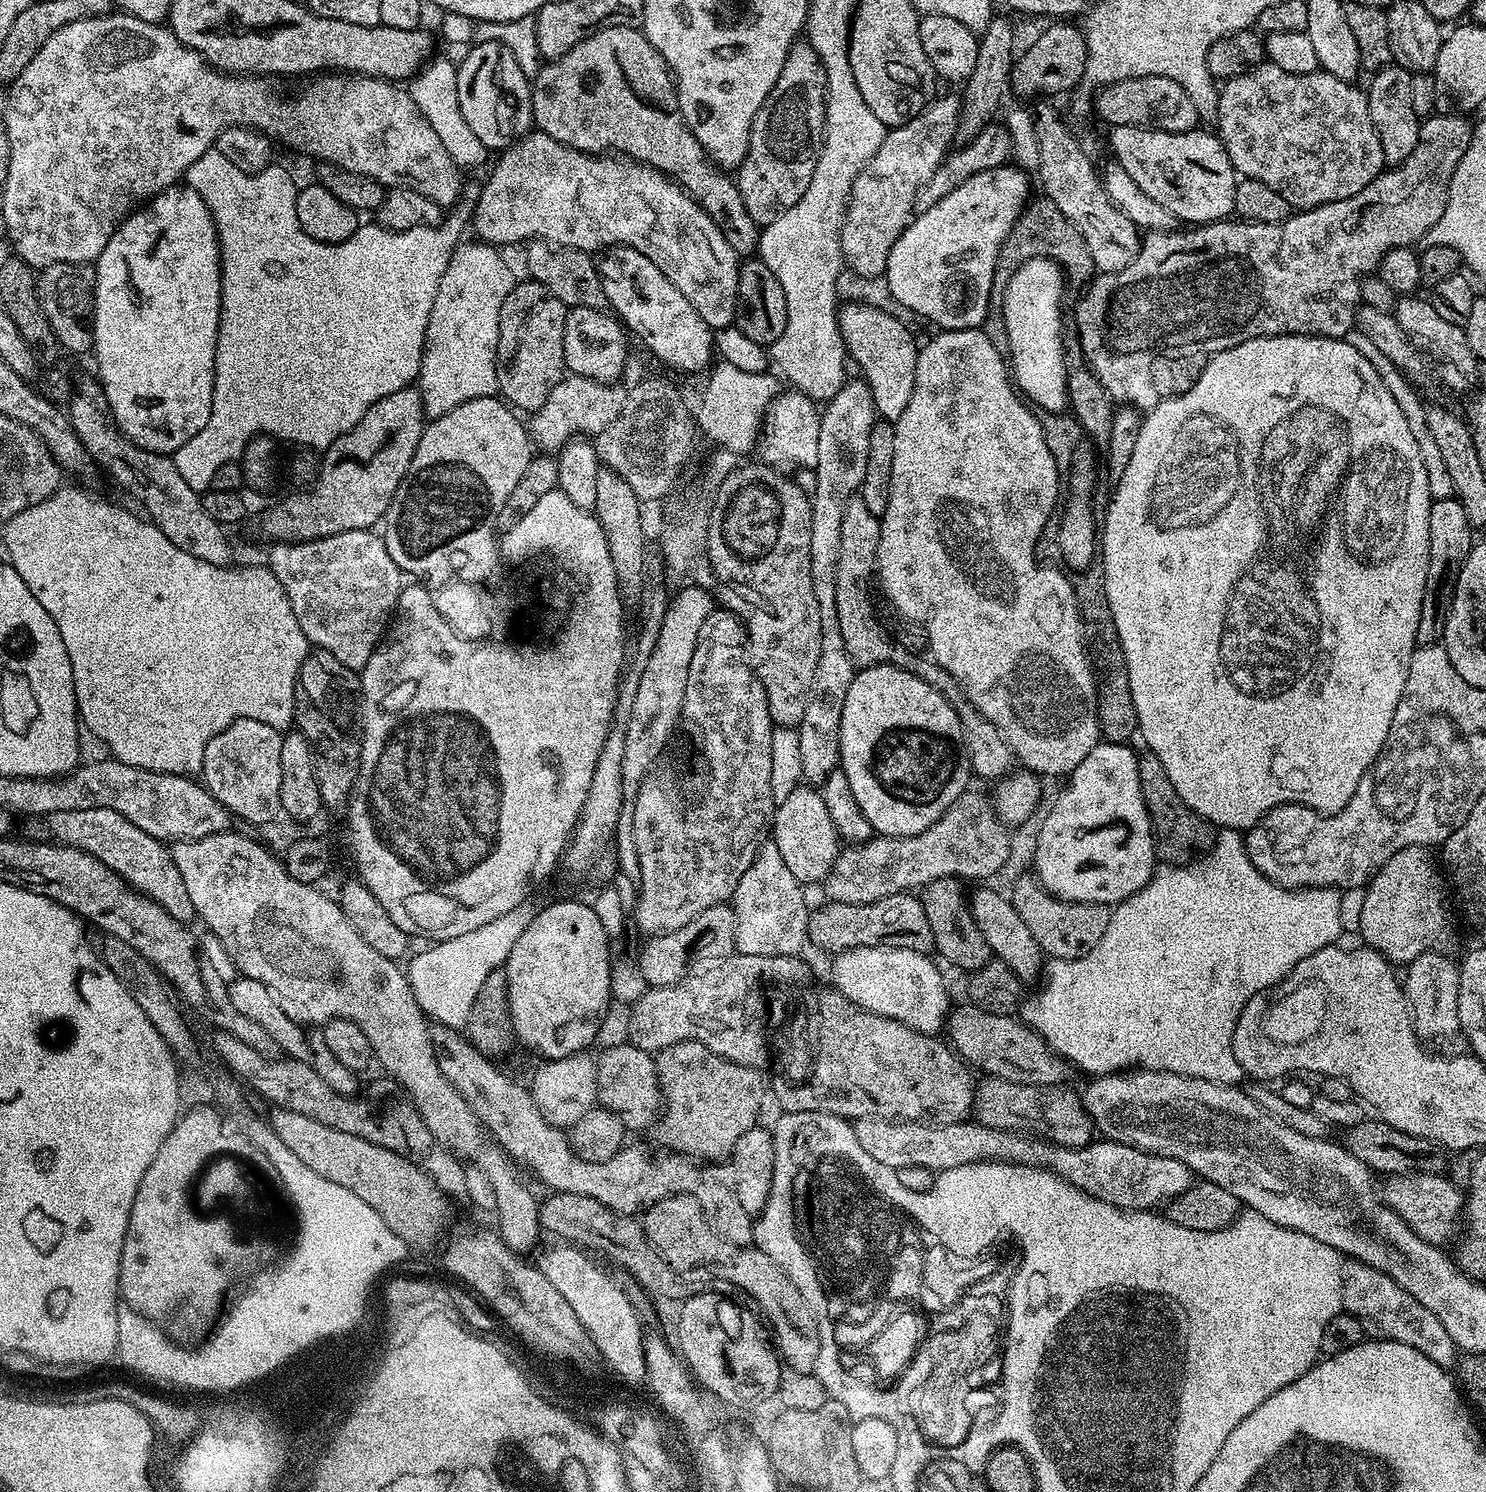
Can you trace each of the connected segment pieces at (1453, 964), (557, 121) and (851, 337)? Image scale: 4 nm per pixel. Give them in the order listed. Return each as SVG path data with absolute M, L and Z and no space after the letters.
M1443 951L1427 952L1414 958L1407 965L1408 977L1403 977L1404 996L1408 999L1410 1015L1414 1021L1417 1037L1421 1041L1444 1040L1460 1032L1458 1018L1458 986L1460 970L1457 961L1443 956Z
M612 22L607 26L601 26L589 32L588 35L584 37L584 40L575 44L569 52L562 54L556 60L549 60L539 65L538 71L540 71L540 73L534 76L532 80L532 119L535 127L539 129L539 131L545 132L550 138L562 142L567 148L577 148L580 152L608 154L608 151L613 148L614 151L621 152L619 154L621 157L629 160L638 160L645 164L650 164L653 167L658 167L661 171L668 173L674 178L684 178L680 176L706 175L708 172L707 166L704 165L706 152L704 148L701 147L699 141L696 140L696 135L692 132L691 127L685 123L681 113L674 107L674 78L668 71L668 63L660 57L656 47L647 40L639 27L627 28L626 25L620 23L624 22Z
M850 304L839 311L837 322L840 326L840 338L849 357L864 372L865 383L871 391L895 396L895 388L902 380L909 379L915 371L915 358L918 351L907 328L892 315L870 306Z

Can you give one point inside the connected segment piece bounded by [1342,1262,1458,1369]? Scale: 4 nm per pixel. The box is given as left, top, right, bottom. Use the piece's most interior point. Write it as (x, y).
(1387, 1311)

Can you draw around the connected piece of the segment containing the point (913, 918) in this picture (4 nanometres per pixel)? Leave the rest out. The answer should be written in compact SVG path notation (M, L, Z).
M912 894L887 896L878 902L834 902L821 903L821 908L808 918L807 939L818 943L826 950L843 950L854 947L878 947L891 941L891 936L929 935L928 919L924 905Z

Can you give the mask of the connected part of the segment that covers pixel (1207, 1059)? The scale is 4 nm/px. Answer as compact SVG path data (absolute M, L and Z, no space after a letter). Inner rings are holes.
M1228 830L1223 833L1224 836L1220 840L1220 849L1217 850L1213 856L1208 856L1205 860L1201 858L1193 859L1191 862L1177 864L1175 866L1164 866L1153 875L1148 883L1144 884L1132 896L1127 896L1125 900L1121 900L1119 904L1111 909L1112 917L1110 918L1110 926L1106 926L1106 934L1102 934L1102 942L1098 942L1098 946L1094 946L1094 950L1090 950L1090 954L1086 954L1082 958L1074 958L1073 960L1057 960L1055 958L1049 959L1046 964L1046 976L1048 972L1048 981L1044 984L1044 989L1036 996L1036 1001L1028 1008L1028 1016L1026 1015L1027 1023L1038 1033L1040 1037L1059 1056L1063 1056L1070 1064L1074 1065L1077 1069L1082 1068L1088 1074L1111 1074L1117 1070L1127 1069L1129 1066L1139 1066L1144 1070L1155 1070L1157 1072L1176 1072L1180 1076L1193 1076L1194 1078L1202 1078L1203 1080L1213 1080L1219 1084L1230 1084L1233 1086L1241 1083L1240 1079L1245 1079L1246 1073L1243 1066L1240 1064L1240 1059L1236 1056L1236 1048L1232 1043L1234 1042L1234 1034L1236 1033L1236 1023L1242 1014L1242 1010L1246 1006L1249 998L1267 990L1267 988L1274 988L1277 984L1288 979L1289 976L1295 973L1296 969L1300 967L1302 961L1310 958L1318 950L1335 945L1336 940L1340 936L1340 900L1335 896L1337 893L1332 890L1293 890L1290 888L1281 888L1280 885L1272 883L1253 867L1251 860L1245 852L1246 840L1239 831Z

